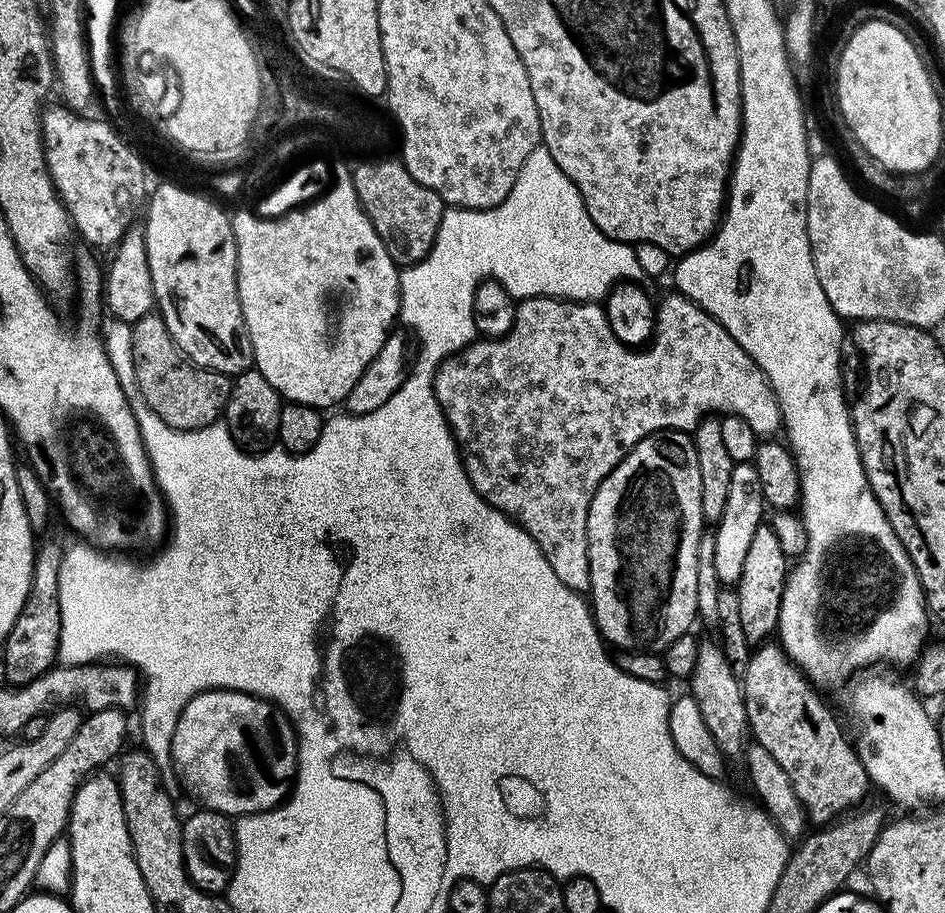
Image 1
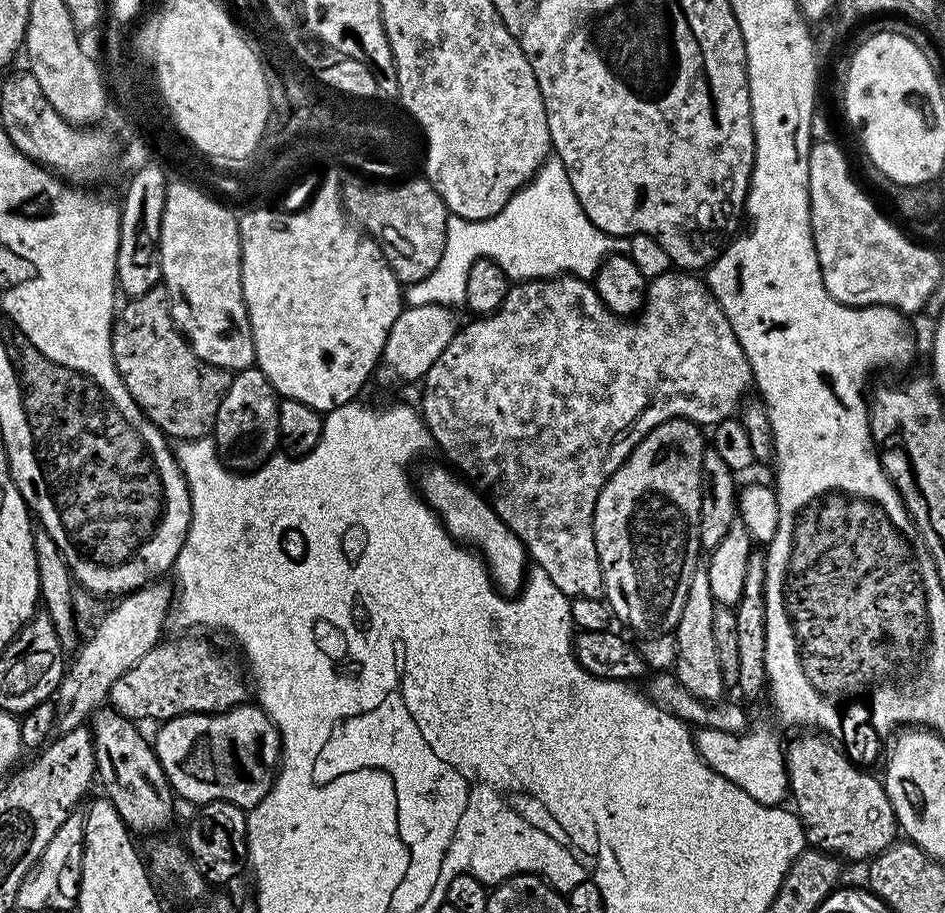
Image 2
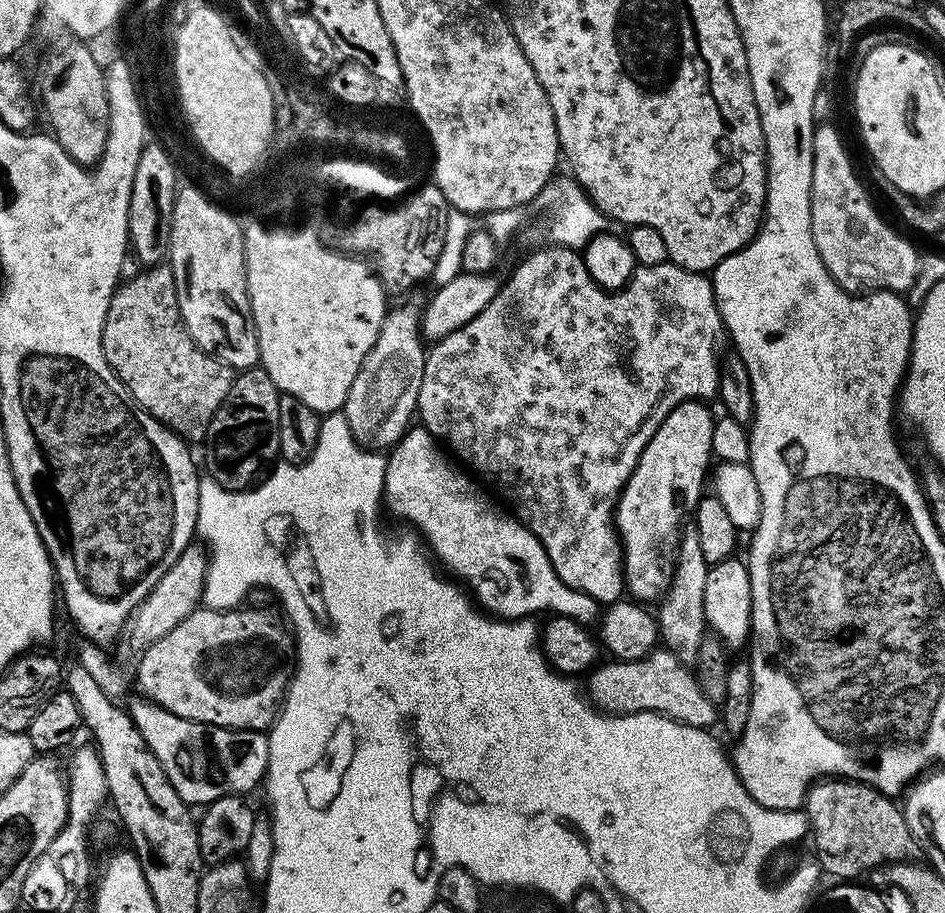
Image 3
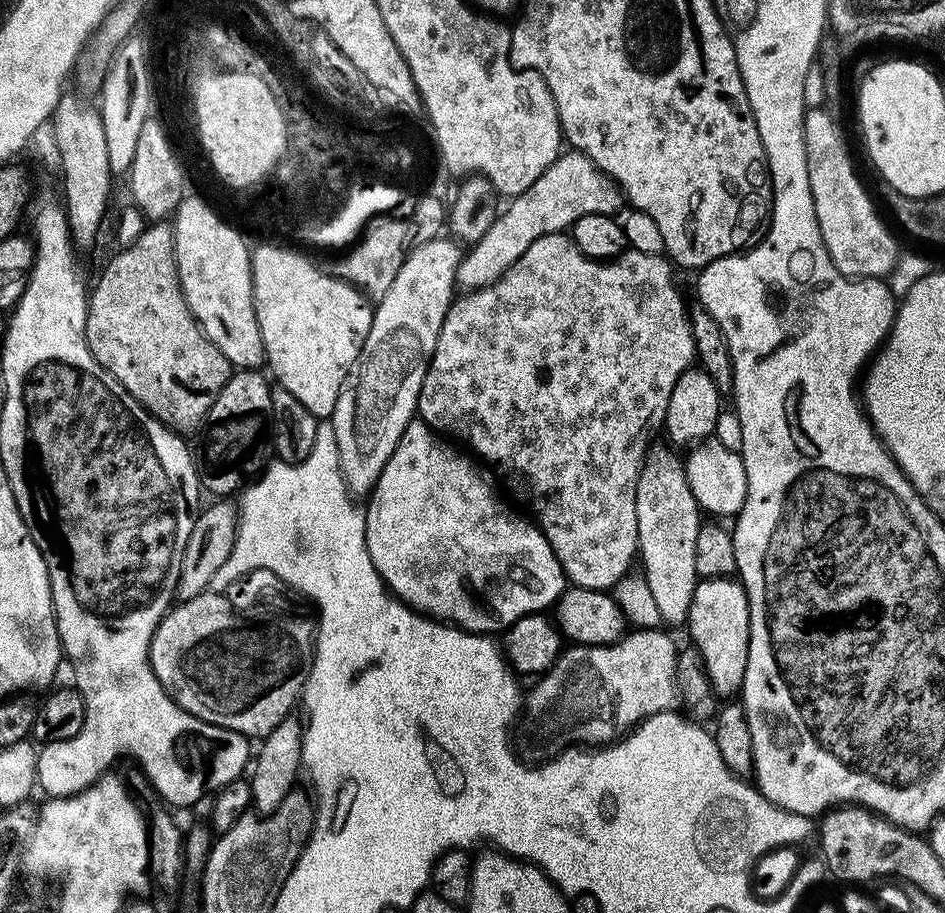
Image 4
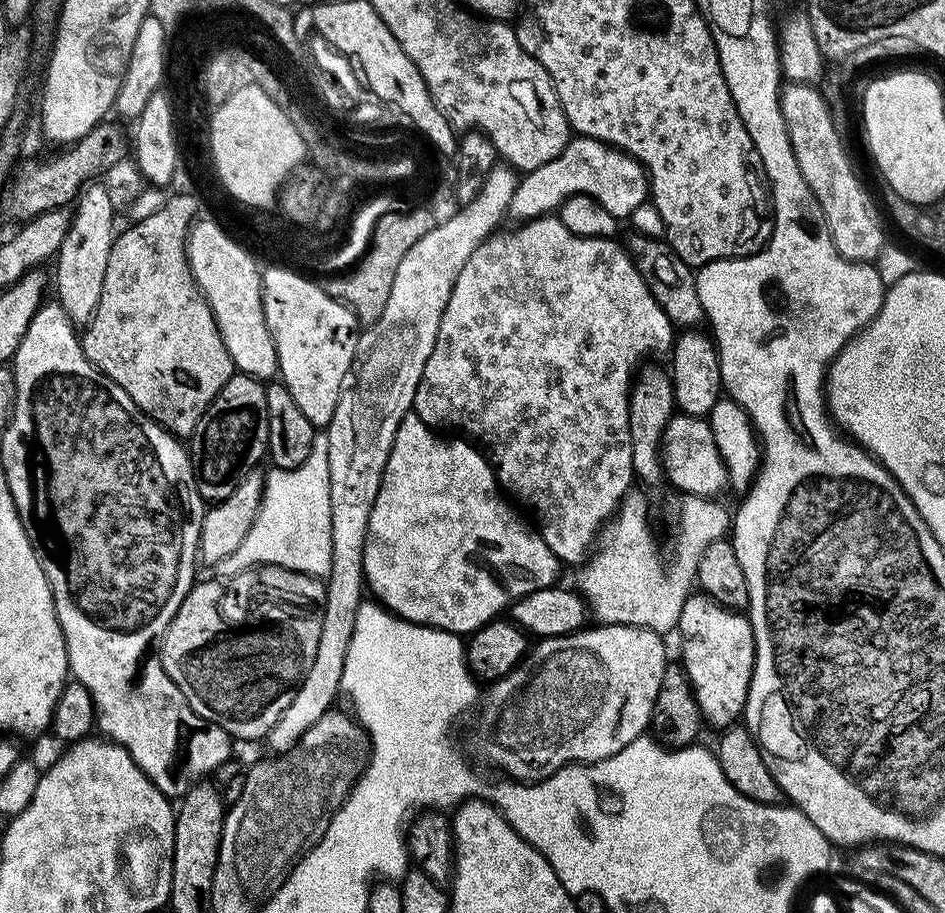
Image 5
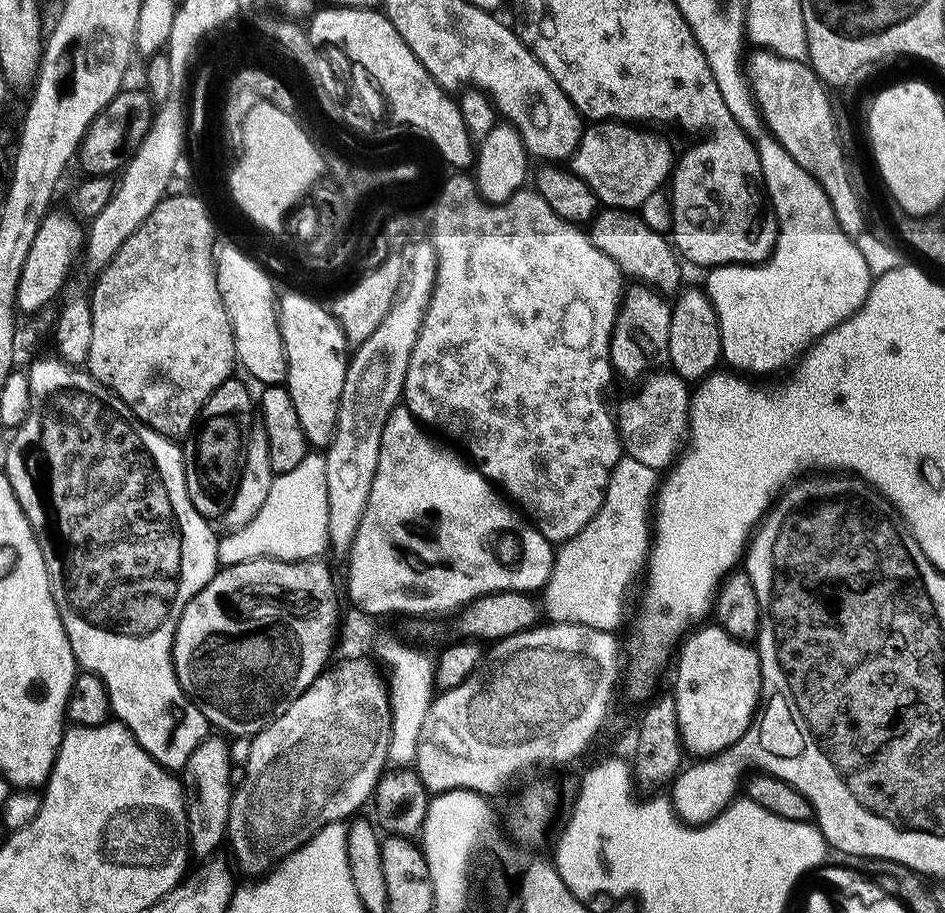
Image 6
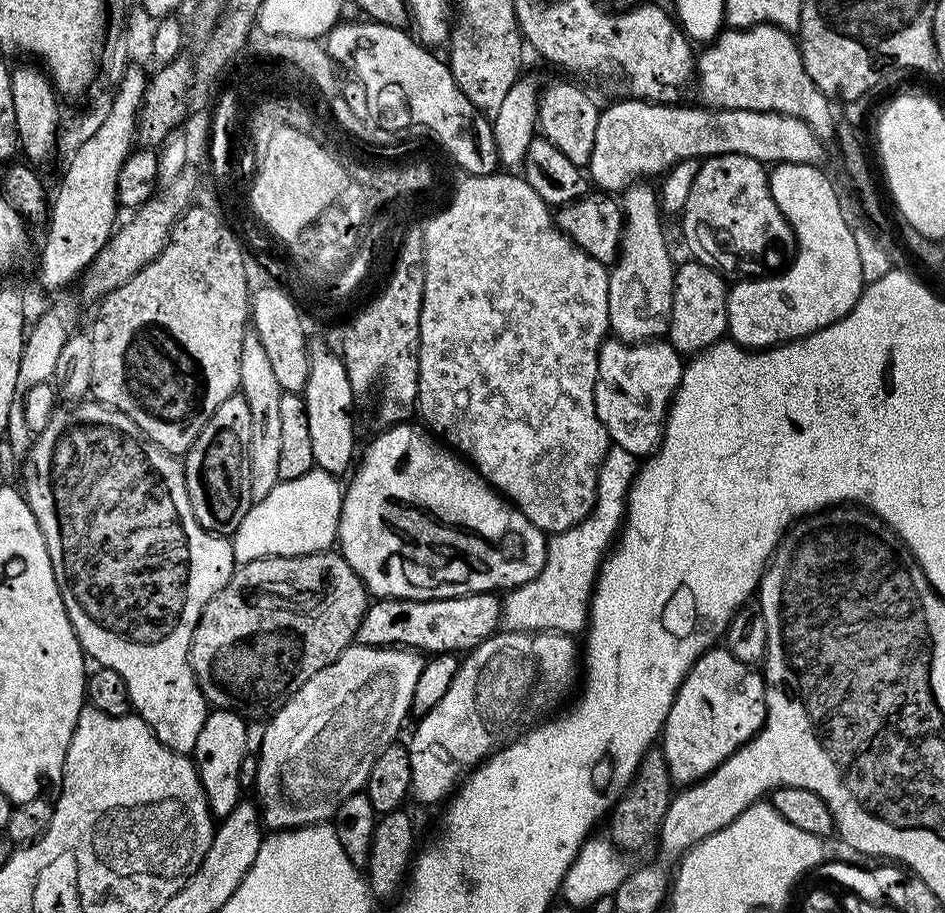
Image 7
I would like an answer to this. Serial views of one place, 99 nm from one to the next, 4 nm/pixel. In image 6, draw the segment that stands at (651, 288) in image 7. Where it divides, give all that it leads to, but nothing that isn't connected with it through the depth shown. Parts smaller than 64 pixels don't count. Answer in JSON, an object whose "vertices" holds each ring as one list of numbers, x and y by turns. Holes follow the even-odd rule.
{"vertices":[[632,287,627,289,620,306,620,313,616,317,608,358,612,361,613,373,619,379,621,376,624,380,640,382,649,374,663,369,668,364,672,304,654,288],[647,372,650,373,647,374]]}

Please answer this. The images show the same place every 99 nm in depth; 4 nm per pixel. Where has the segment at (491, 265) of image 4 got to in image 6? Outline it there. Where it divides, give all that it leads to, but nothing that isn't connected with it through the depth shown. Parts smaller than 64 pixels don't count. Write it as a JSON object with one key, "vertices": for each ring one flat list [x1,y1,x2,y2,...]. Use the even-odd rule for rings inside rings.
{"vertices":[[596,122,580,134,580,145,570,157,570,171,590,186,601,205,636,210,652,192,669,183,674,167,674,152,660,136,639,132,628,122]]}

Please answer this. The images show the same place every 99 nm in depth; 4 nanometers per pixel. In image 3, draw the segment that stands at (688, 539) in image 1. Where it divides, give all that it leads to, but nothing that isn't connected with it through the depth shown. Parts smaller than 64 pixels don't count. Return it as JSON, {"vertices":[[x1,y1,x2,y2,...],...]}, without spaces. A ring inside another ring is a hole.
{"vertices":[[687,400,679,404,674,410,670,410,670,414,666,414,666,418,662,422,662,426,658,426,658,430,650,438,650,442,646,442,646,446,642,450,642,454,638,458,638,462,634,466,634,470,630,474,630,478,625,482,623,490,616,497,616,510,614,513,614,531,620,541,622,549,622,571,624,574,624,586,627,595,637,602,653,602,659,601,672,585,672,576,676,572,676,554,680,551,680,538,682,529,685,527,684,519,691,517,696,511,696,503,699,502,704,488,704,475,709,475,710,466,708,468,708,460,713,459,712,439,714,438,714,426,716,420,712,412,708,409,709,405,702,400]]}

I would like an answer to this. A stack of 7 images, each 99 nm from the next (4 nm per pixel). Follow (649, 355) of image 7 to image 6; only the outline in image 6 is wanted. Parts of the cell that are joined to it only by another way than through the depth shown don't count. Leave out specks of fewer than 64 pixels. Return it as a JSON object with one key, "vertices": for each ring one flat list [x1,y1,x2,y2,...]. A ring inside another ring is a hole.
{"vertices":[[660,372,652,379,641,385,643,388,636,400,624,401,620,406,620,412,618,408,616,414,617,427,620,430,625,453,643,462,645,466,650,466,650,468,662,472,676,462,679,452,685,449,691,437,691,391,687,381,673,372]]}

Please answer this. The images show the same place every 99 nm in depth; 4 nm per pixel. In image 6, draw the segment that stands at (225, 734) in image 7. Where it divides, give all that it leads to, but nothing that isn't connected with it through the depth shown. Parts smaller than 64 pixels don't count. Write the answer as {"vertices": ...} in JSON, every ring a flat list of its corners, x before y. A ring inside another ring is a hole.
{"vertices":[[220,734,205,736,182,769,184,798,188,802,188,846,193,857,211,858,217,855,221,851,220,844,222,848,228,835,230,802,234,791,234,785,230,782,230,770,234,766,234,760,227,742,229,743]]}

